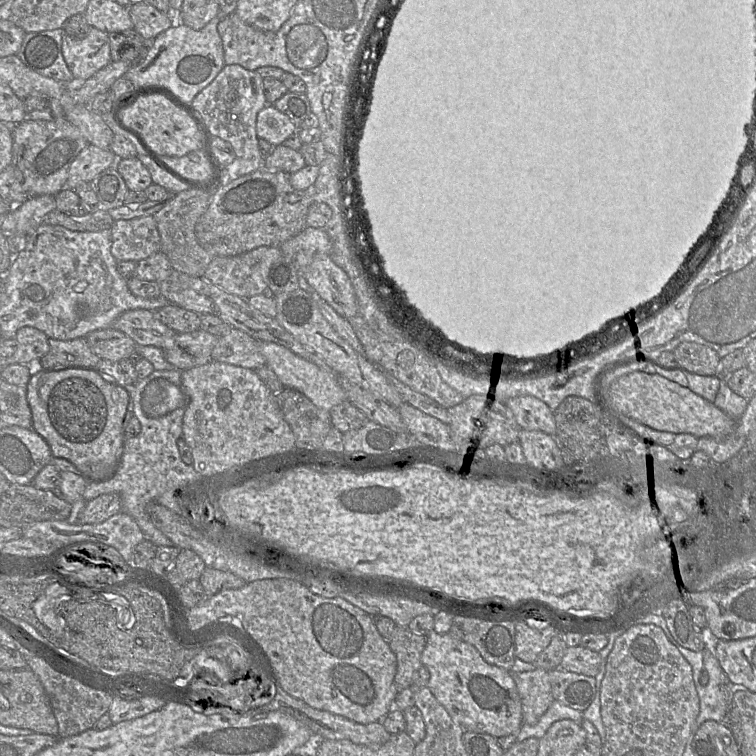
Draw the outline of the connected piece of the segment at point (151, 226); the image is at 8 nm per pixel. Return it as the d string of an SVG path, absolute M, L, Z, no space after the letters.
M153 215L114 221L111 253L117 261L139 262L161 249L161 237Z

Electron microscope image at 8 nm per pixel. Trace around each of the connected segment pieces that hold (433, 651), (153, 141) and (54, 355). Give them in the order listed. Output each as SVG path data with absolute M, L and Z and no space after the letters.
M434 630L426 636L426 645L420 661L430 674L426 687L463 731L486 733L496 738L510 734L518 735L523 724L522 704L510 671L487 663L473 645L449 633L438 634Z
M144 94L132 106L121 109L118 116L162 156L182 157L201 146L201 134L193 119L165 95Z
M49 338L49 351L40 360L42 370L96 368L101 358L89 347L85 338L58 340Z

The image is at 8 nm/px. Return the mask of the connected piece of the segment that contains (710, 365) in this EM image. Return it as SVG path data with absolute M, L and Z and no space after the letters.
M683 342L674 353L683 370L702 376L719 374L721 358L710 347L695 342Z

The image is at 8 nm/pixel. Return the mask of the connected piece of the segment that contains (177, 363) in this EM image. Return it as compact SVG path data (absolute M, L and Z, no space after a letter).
M204 330L177 333L171 347L164 350L166 360L179 371L209 363L219 337Z

